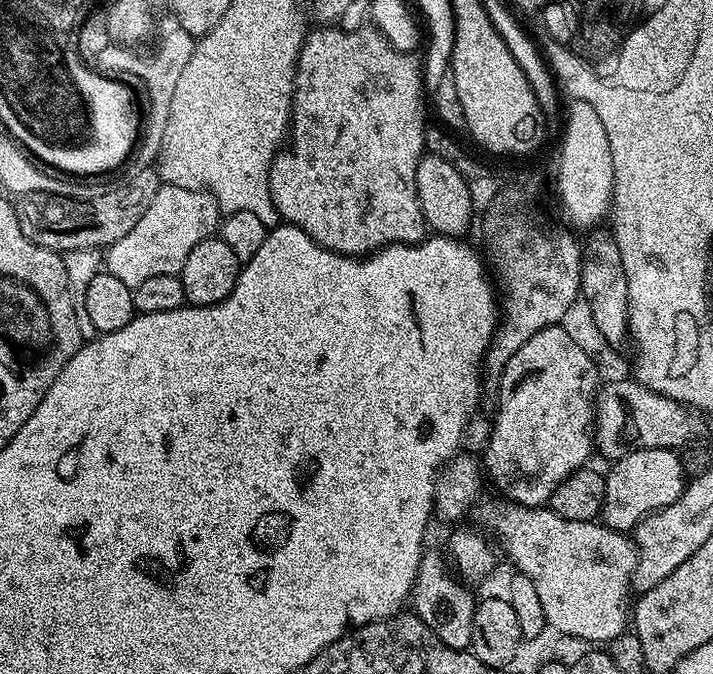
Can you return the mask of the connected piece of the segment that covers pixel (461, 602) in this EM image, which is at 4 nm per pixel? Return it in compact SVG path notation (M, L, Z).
M425 554L420 557L418 574L414 578L410 597L410 608L443 644L451 648L468 650L471 646L471 631L474 627L478 600L477 597L472 597L471 590L467 588L469 585L457 579L453 569L446 563L445 557L441 556Z

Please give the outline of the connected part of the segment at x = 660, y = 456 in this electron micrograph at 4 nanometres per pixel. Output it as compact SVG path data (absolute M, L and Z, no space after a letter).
M638 448L635 452L621 456L611 465L612 469L604 476L604 507L602 522L616 532L631 533L640 521L651 512L670 506L684 492L686 475L684 464L677 453L670 448L646 450Z

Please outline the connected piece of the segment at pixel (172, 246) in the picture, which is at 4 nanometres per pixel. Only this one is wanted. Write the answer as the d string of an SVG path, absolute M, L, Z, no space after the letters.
M161 183L150 206L146 206L146 214L138 218L134 230L118 238L118 242L106 250L106 271L126 282L130 289L158 274L179 276L182 266L186 266L186 258L190 258L190 250L194 250L194 246L198 246L198 242L209 234L215 233L221 219L218 202L209 192Z

